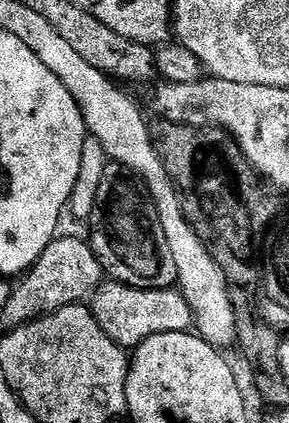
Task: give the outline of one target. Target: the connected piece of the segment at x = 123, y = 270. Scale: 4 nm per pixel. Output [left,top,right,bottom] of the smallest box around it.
[90,163,177,289]

